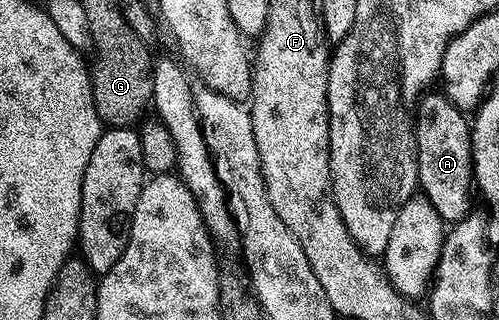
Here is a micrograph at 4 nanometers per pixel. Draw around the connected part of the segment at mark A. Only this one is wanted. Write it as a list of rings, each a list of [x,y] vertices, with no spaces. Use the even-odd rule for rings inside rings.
[[[443,92],[420,95],[415,106],[413,135],[417,145],[417,184],[424,201],[430,202],[446,224],[461,221],[470,213],[469,189],[475,186],[473,176],[473,140],[471,122]]]

